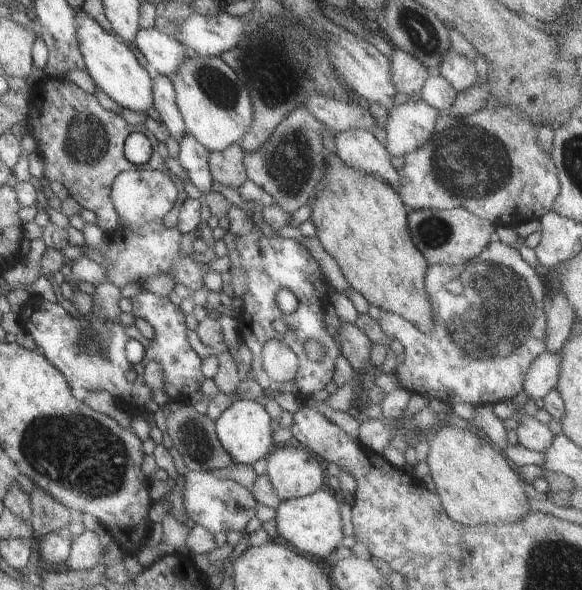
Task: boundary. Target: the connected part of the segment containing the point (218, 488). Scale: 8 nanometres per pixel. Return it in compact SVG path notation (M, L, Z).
M186 472L182 504L191 525L198 525L212 535L224 530L243 530L246 522L255 516L255 500L250 490L234 480L218 478L213 473Z

